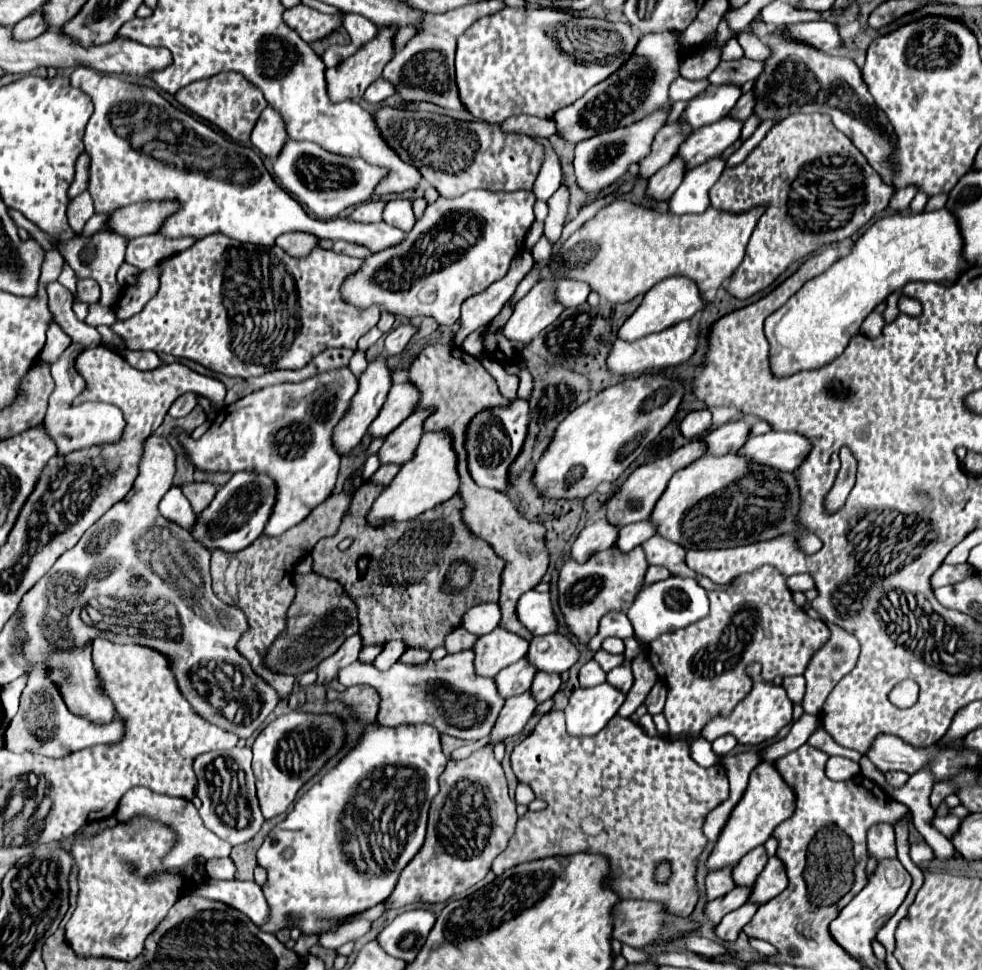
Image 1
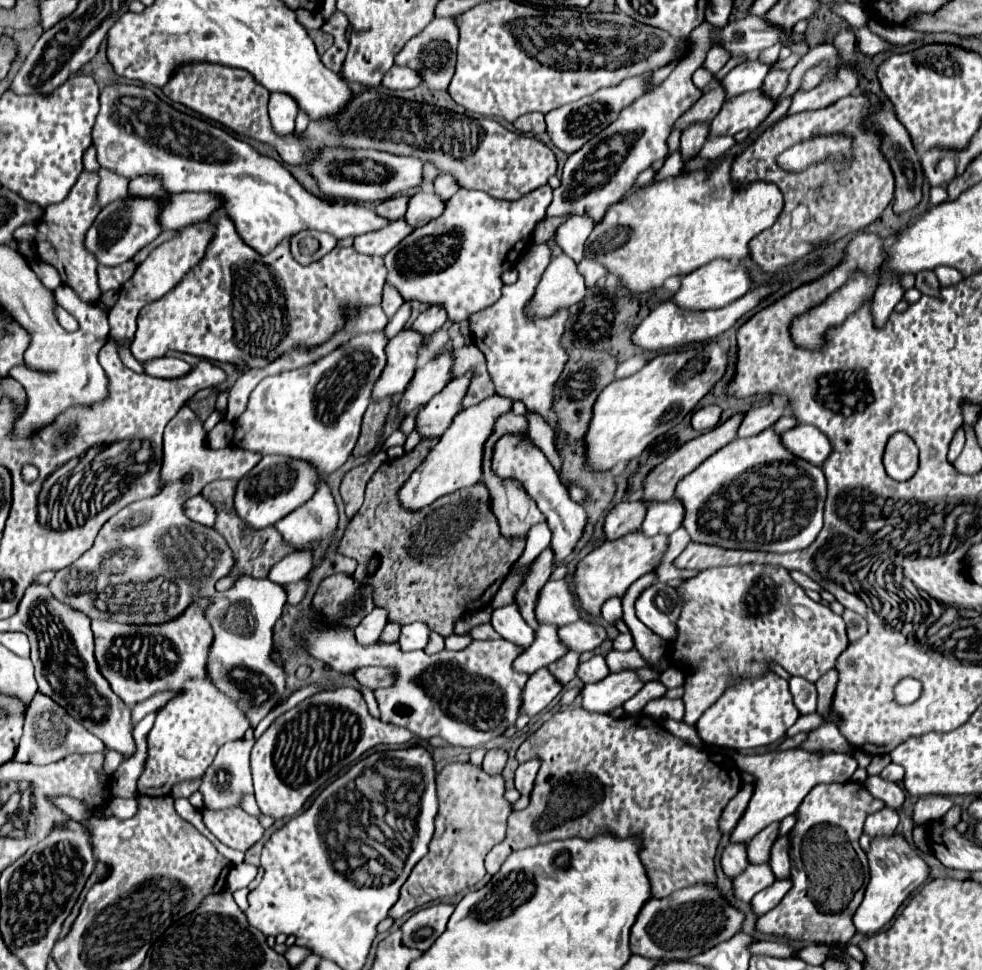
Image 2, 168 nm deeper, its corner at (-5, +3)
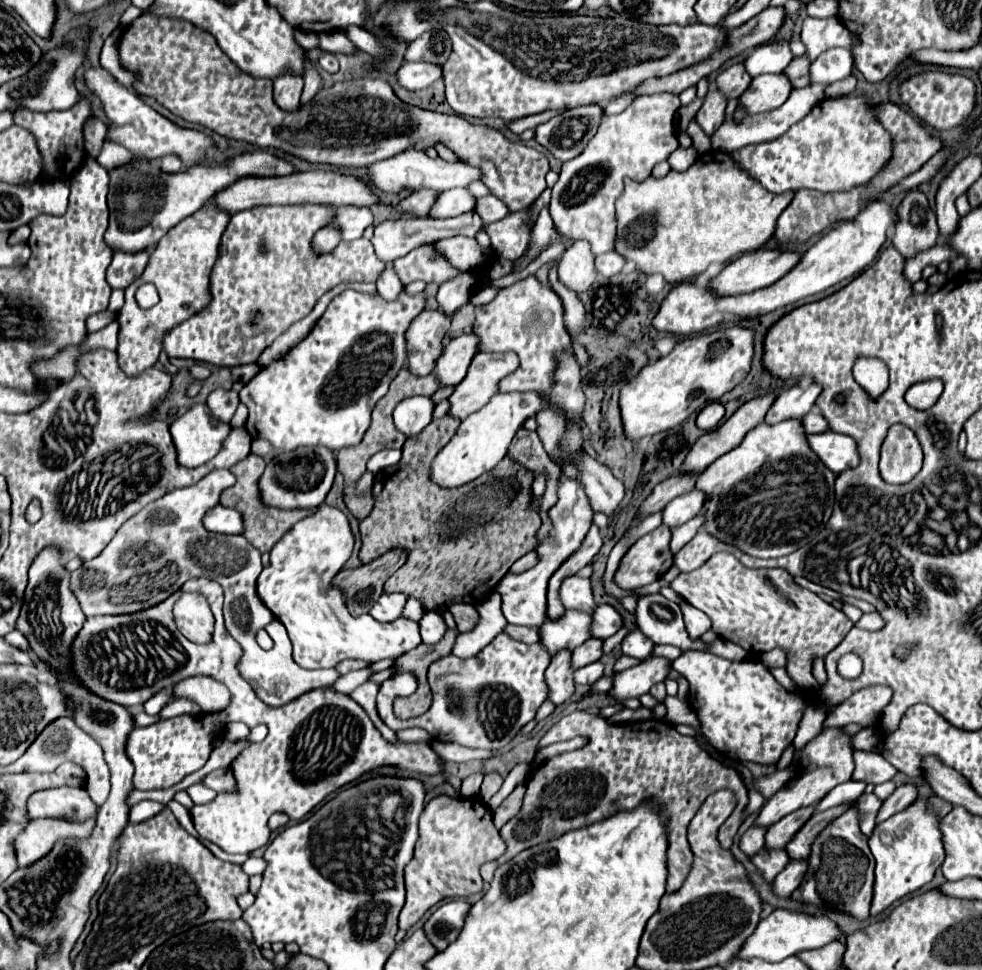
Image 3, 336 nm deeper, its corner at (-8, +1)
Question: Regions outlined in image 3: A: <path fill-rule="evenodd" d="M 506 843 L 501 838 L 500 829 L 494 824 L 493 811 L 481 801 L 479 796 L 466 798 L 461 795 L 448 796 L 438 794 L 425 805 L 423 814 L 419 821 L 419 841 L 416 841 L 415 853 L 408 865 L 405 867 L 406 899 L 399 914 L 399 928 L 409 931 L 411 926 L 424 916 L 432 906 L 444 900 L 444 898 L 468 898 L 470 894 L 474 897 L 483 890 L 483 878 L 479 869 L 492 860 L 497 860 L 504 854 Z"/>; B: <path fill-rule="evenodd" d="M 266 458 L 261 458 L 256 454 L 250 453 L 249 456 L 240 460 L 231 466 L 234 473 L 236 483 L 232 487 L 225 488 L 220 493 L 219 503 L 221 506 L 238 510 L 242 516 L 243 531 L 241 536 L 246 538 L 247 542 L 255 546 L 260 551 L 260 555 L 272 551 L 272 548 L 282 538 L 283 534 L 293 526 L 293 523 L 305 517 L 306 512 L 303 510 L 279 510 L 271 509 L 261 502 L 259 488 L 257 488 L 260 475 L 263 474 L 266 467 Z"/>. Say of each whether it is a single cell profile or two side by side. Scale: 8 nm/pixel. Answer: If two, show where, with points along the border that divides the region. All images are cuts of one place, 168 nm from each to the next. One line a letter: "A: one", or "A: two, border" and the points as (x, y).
A: one
B: one

